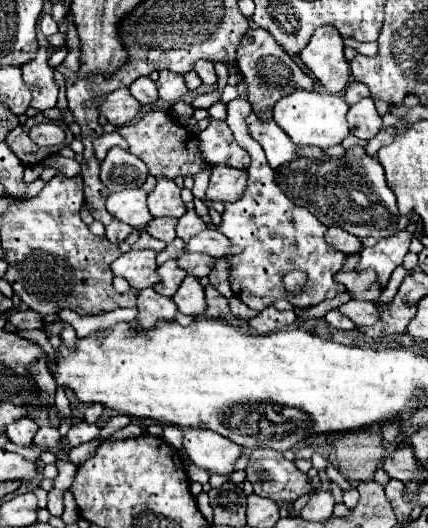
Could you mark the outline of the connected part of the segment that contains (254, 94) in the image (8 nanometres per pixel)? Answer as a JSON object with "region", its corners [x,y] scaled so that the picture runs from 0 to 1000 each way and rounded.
{"region":[[[586,53],[568,68],[554,91],[554,129],[577,163],[577,186],[591,201],[591,212],[614,231],[629,231],[638,223],[638,201],[652,186],[675,182],[689,170],[736,170],[736,155],[727,152],[727,144],[717,144],[689,121],[689,114],[638,76],[638,68],[629,68],[629,61],[610,53]]]}

